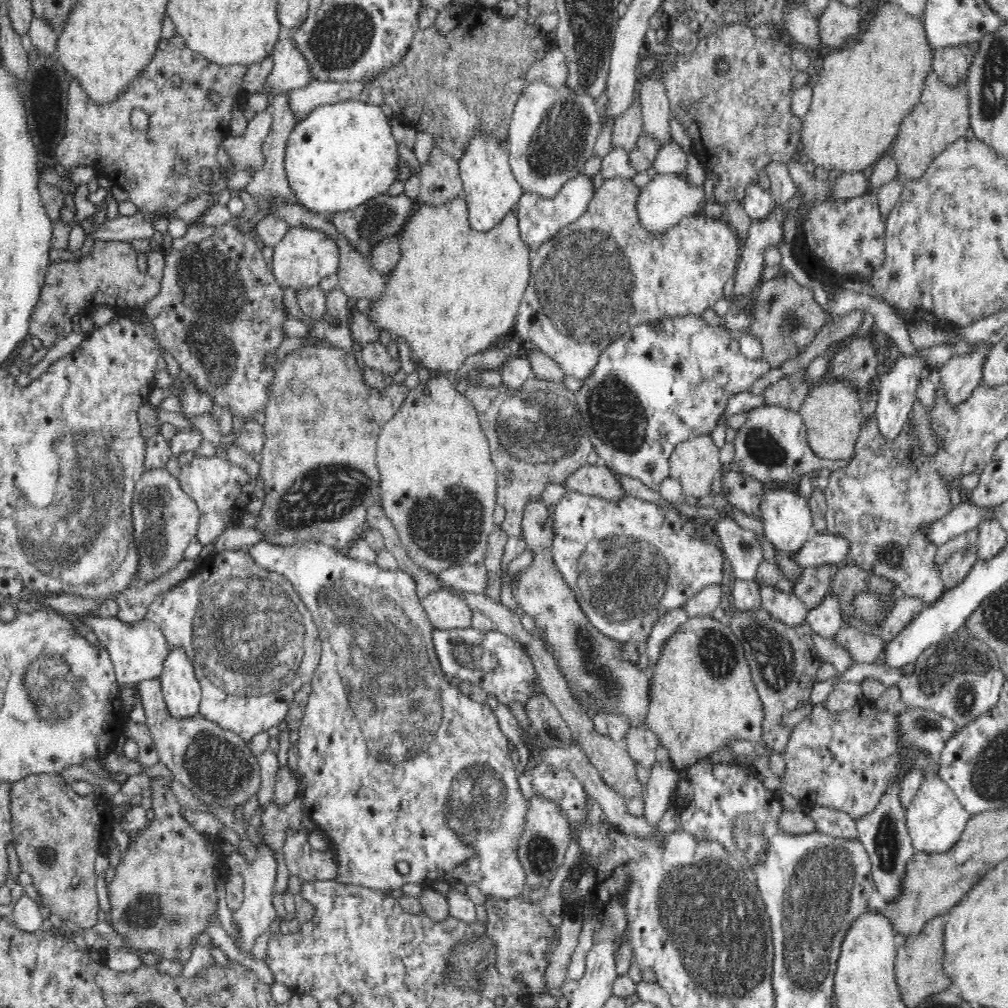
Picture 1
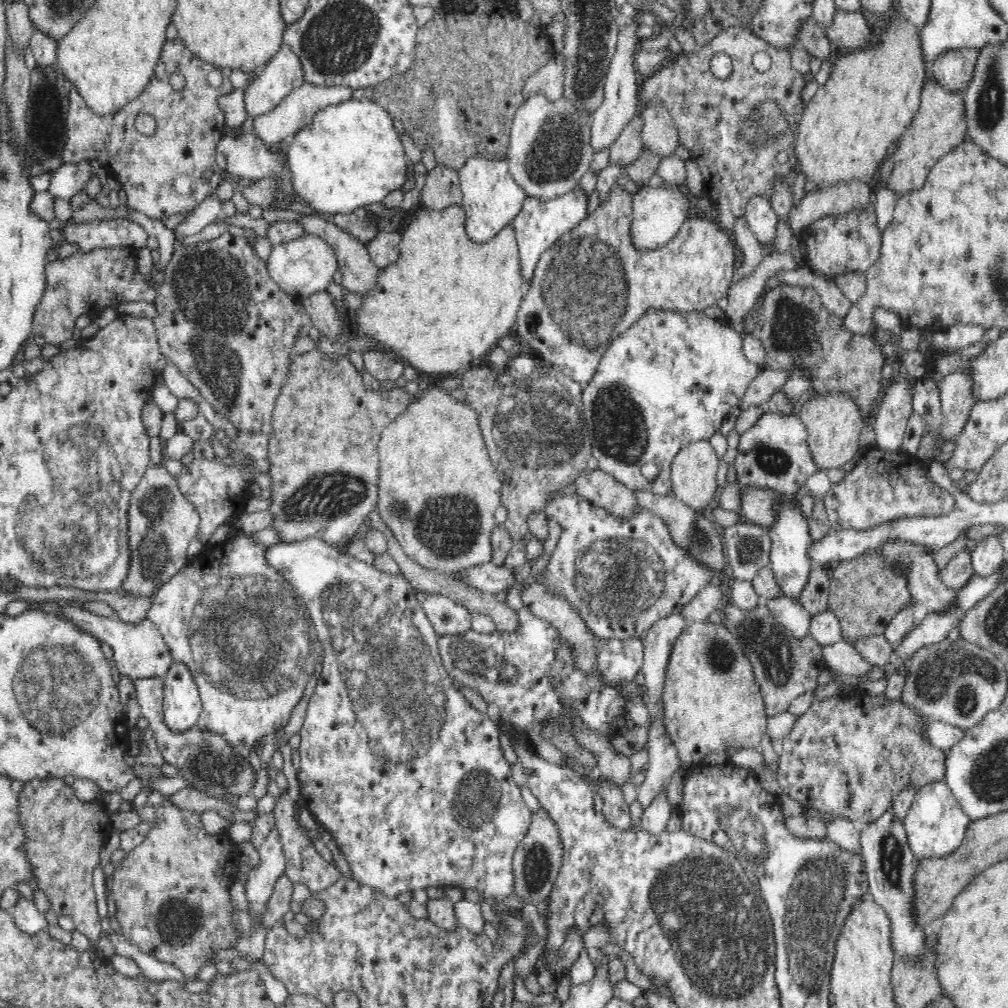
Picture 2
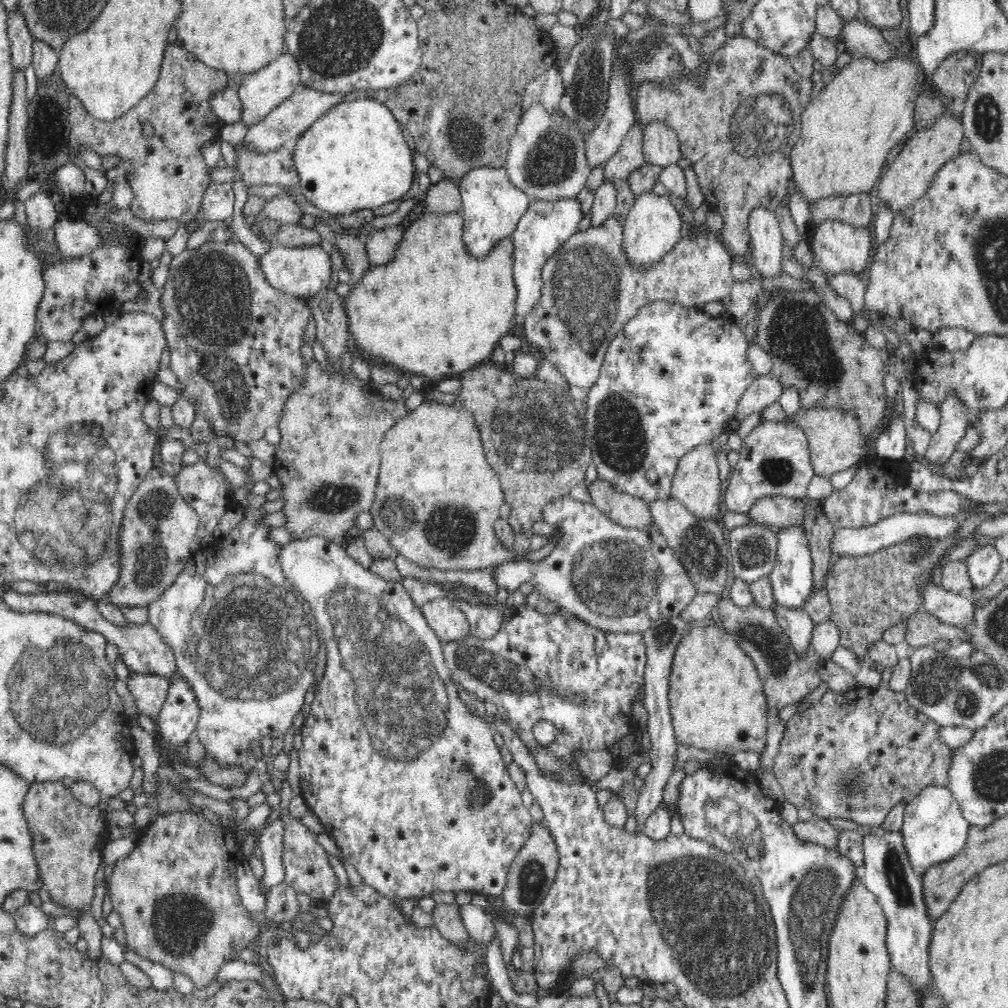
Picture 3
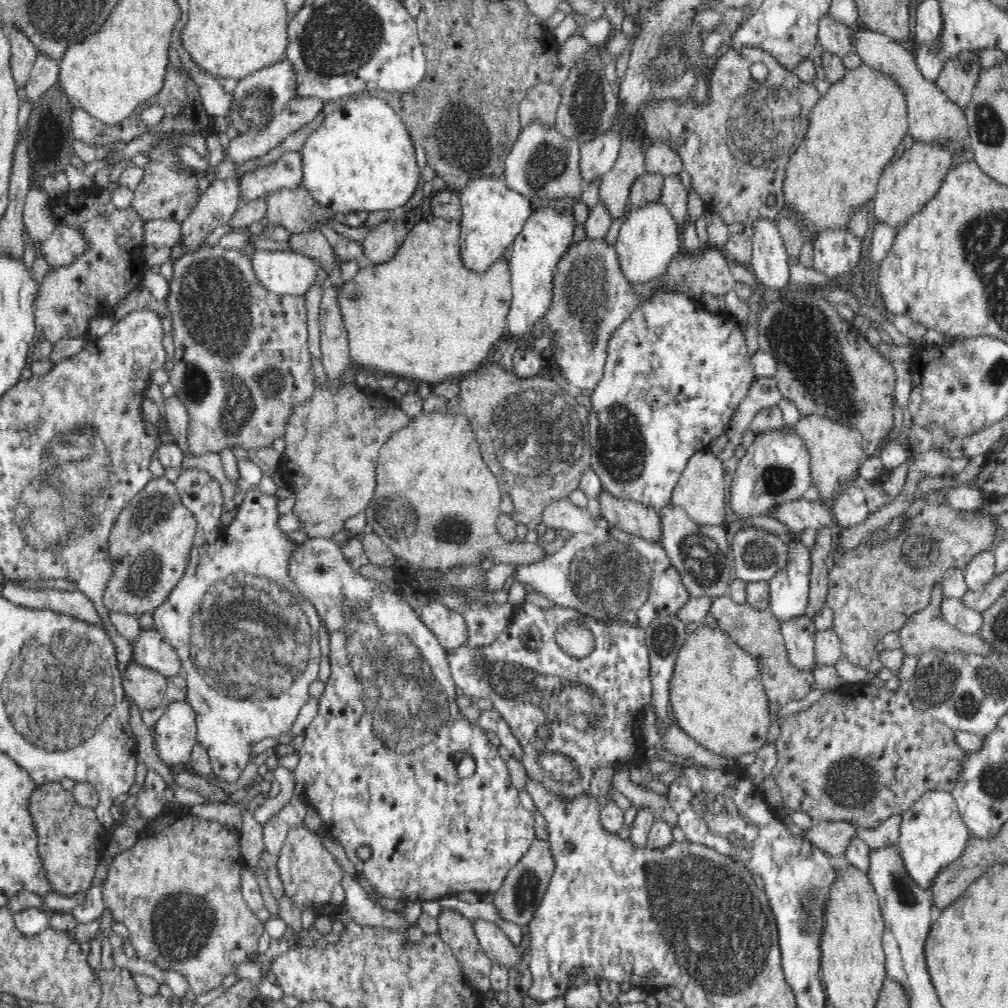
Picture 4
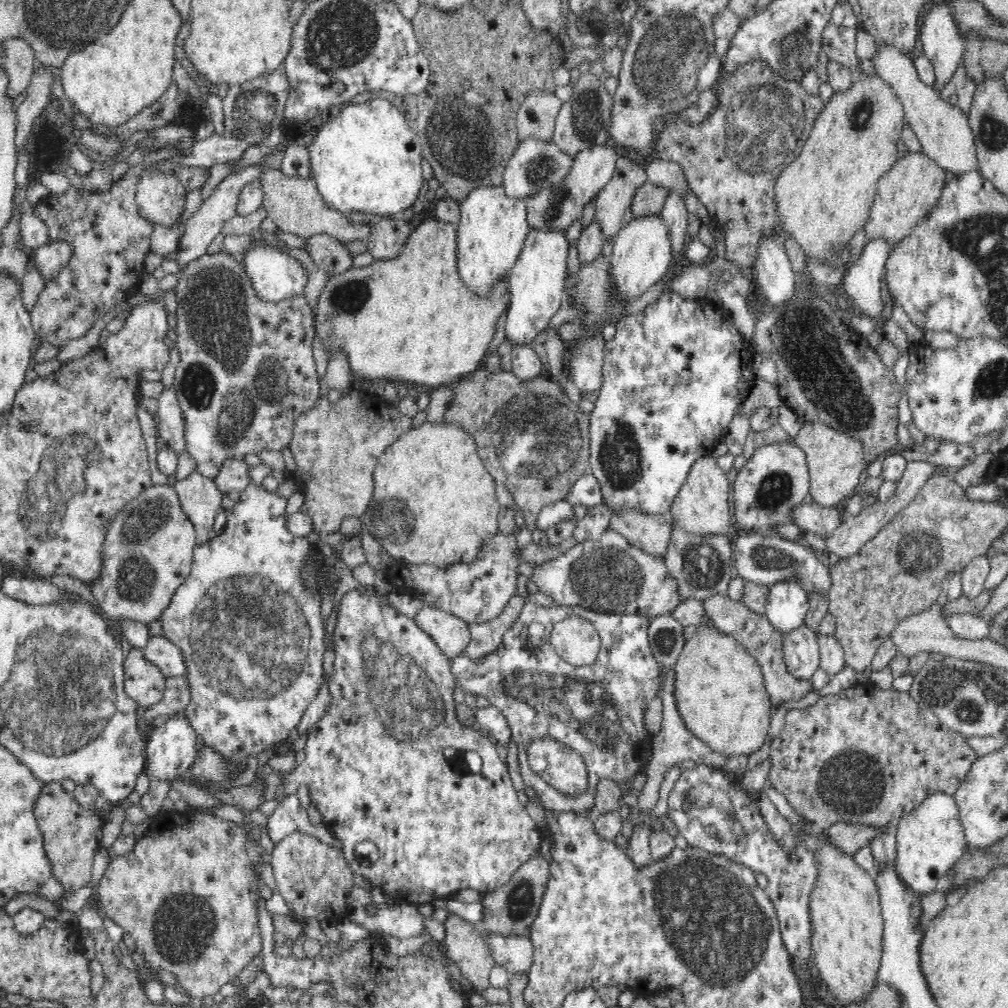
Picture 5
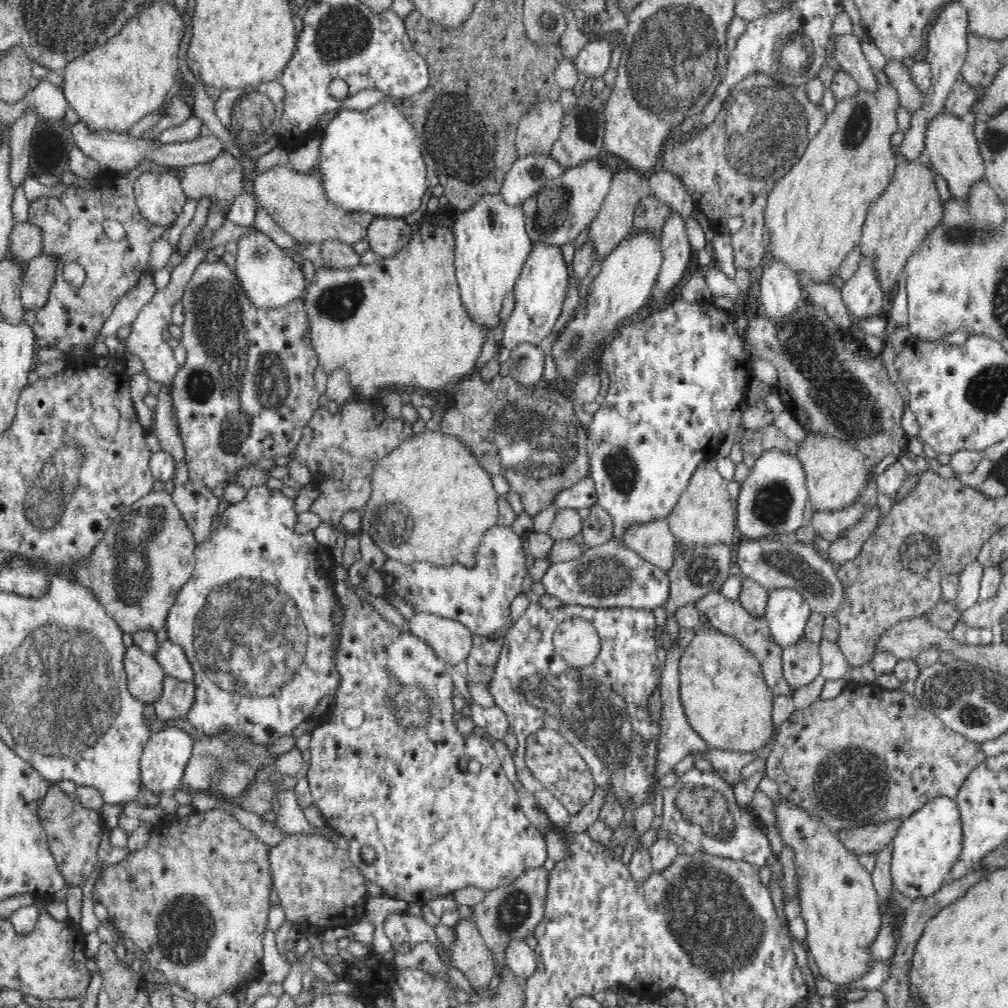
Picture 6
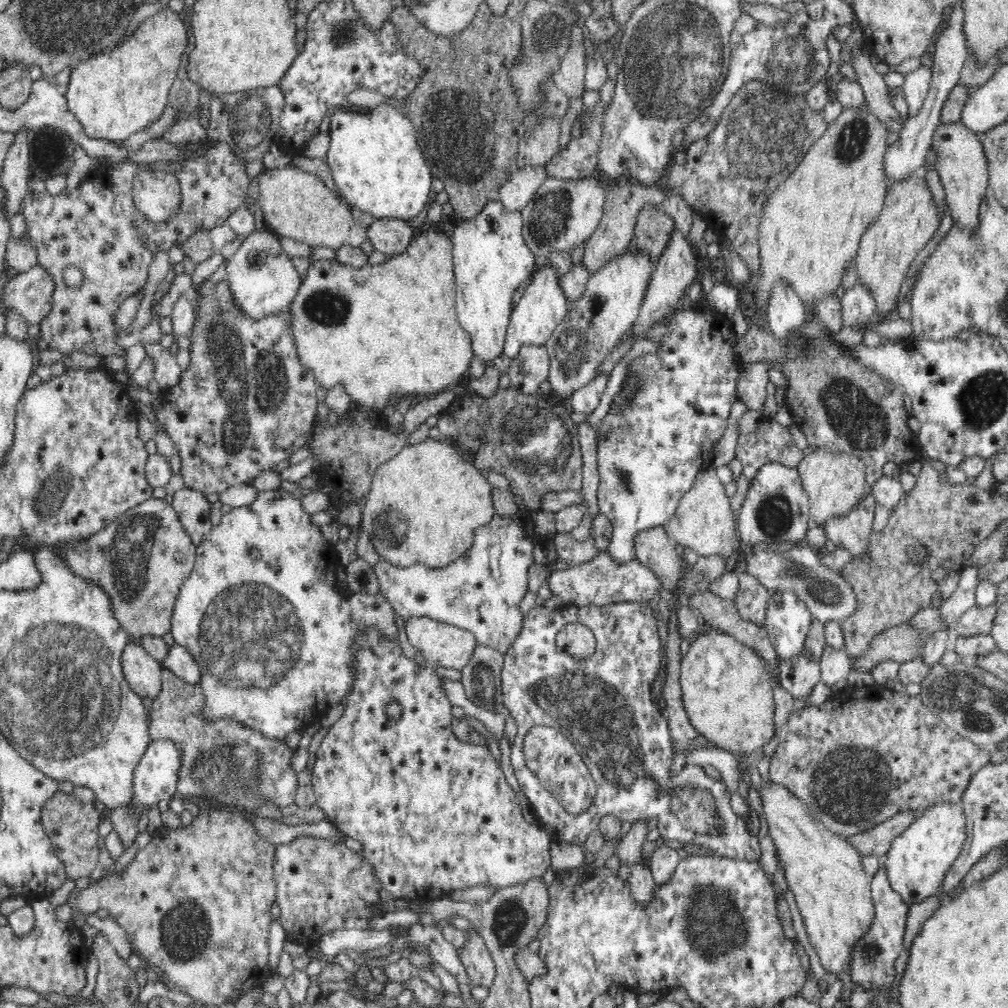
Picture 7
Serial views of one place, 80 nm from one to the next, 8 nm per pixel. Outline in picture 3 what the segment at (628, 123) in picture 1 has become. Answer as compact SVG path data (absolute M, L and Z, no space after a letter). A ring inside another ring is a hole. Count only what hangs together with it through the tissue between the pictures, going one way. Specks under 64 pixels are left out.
M636 122L626 134L625 140L616 150L616 154L606 162L603 172L604 179L611 180L614 186L628 179L630 172L645 164L643 155L643 125Z

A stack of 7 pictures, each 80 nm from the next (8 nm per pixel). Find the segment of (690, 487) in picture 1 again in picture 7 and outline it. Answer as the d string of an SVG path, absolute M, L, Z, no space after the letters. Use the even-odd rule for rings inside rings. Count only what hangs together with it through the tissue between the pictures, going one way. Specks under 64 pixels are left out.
M712 462L698 472L694 484L692 484L690 490L682 496L682 500L680 500L674 516L667 521L664 527L666 532L669 533L670 541L674 542L679 549L692 549L698 553L700 557L714 557L718 559L715 555L720 555L724 556L724 559L729 563L737 561L736 552L740 541L737 534L737 519L733 515L732 508L730 507L730 498L726 495L724 485L720 483L720 479L718 479L716 475L716 468Z

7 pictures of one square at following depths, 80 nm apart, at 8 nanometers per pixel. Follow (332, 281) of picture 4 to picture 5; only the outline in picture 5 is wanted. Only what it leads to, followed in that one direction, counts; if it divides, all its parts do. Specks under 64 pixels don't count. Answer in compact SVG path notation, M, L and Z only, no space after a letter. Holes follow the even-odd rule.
M316 234L307 240L307 252L320 270L328 276L342 274L352 268L352 254L344 245L329 234Z

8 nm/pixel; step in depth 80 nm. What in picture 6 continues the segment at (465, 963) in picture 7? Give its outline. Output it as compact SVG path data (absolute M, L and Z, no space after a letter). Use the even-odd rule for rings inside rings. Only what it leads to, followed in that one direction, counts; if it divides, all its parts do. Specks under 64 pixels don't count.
M473 918L459 920L449 948L452 964L474 988L484 989L490 984L496 962Z

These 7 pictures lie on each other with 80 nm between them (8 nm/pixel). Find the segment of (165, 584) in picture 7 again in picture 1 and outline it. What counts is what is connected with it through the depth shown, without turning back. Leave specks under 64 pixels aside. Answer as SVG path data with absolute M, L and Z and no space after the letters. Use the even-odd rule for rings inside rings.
M164 468L148 469L135 483L131 516L134 523L134 543L141 556L138 579L148 585L170 573L185 560L187 546L195 541L200 511L197 504L182 489L181 484Z

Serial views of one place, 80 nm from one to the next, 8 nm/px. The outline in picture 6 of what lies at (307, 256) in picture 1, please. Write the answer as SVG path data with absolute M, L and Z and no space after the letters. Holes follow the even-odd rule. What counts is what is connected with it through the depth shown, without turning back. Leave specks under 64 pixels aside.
M252 230L239 238L236 259L233 262L244 291L256 307L279 308L302 298L306 280L302 269L272 239L258 230Z

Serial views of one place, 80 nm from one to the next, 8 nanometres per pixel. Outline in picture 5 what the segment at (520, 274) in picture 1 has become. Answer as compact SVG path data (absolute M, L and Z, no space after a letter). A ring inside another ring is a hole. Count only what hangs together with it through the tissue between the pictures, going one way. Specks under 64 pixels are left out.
M436 218L428 219L420 223L416 230L412 231L406 244L402 247L402 250L398 253L398 256L391 259L384 259L370 263L369 266L364 267L352 267L342 274L330 275L328 281L318 296L318 302L316 302L315 311L315 328L318 330L318 336L322 340L322 345L327 352L341 351L345 352L349 367L351 368L352 375L356 381L356 384L360 384L363 387L369 381L406 381L417 382L418 384L425 384L429 387L438 388L441 386L451 386L457 382L462 375L468 375L469 372L478 370L480 362L484 360L484 356L488 352L489 344L494 336L494 329L496 328L496 322L498 317L502 314L504 308L508 307L511 303L511 297L506 295L508 292L508 282L505 277L499 277L498 280L490 286L490 292L486 296L477 296L476 292L461 280L461 275L457 265L457 227L452 226L452 223L440 221Z

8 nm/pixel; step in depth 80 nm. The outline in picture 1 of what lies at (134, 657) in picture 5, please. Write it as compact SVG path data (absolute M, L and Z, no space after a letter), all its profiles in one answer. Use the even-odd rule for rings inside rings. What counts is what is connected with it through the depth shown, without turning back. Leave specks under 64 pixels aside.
M159 678L142 681L137 692L159 760L171 770L172 778L194 792L201 801L234 807L234 810L257 794L261 768L258 757L250 752L250 743L201 714L192 718L174 718L166 706Z

